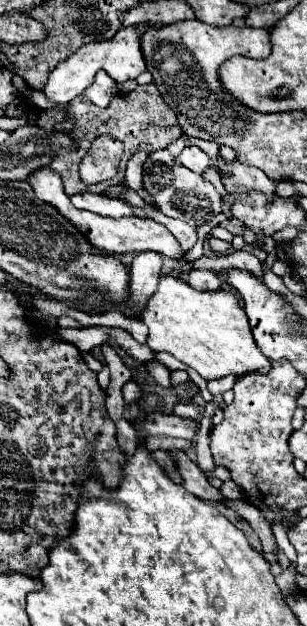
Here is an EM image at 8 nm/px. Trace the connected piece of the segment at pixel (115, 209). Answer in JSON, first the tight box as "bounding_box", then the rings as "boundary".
{"bounding_box":[71,192,135,218],"boundary":[[[83,192],[83,194],[75,194],[71,196],[71,202],[75,204],[75,208],[81,210],[89,210],[95,212],[99,216],[107,216],[107,218],[121,218],[121,216],[135,216],[133,208],[119,200],[119,198],[109,198],[105,194],[91,194],[91,192]]]}

